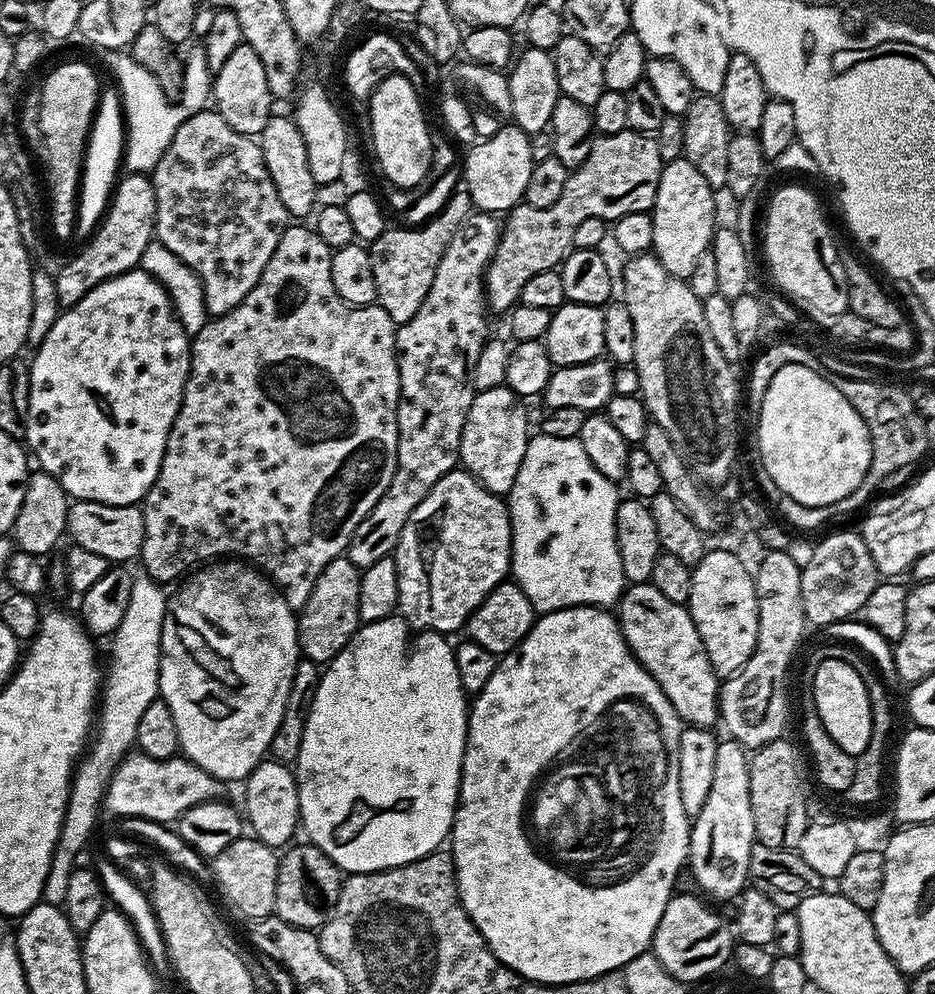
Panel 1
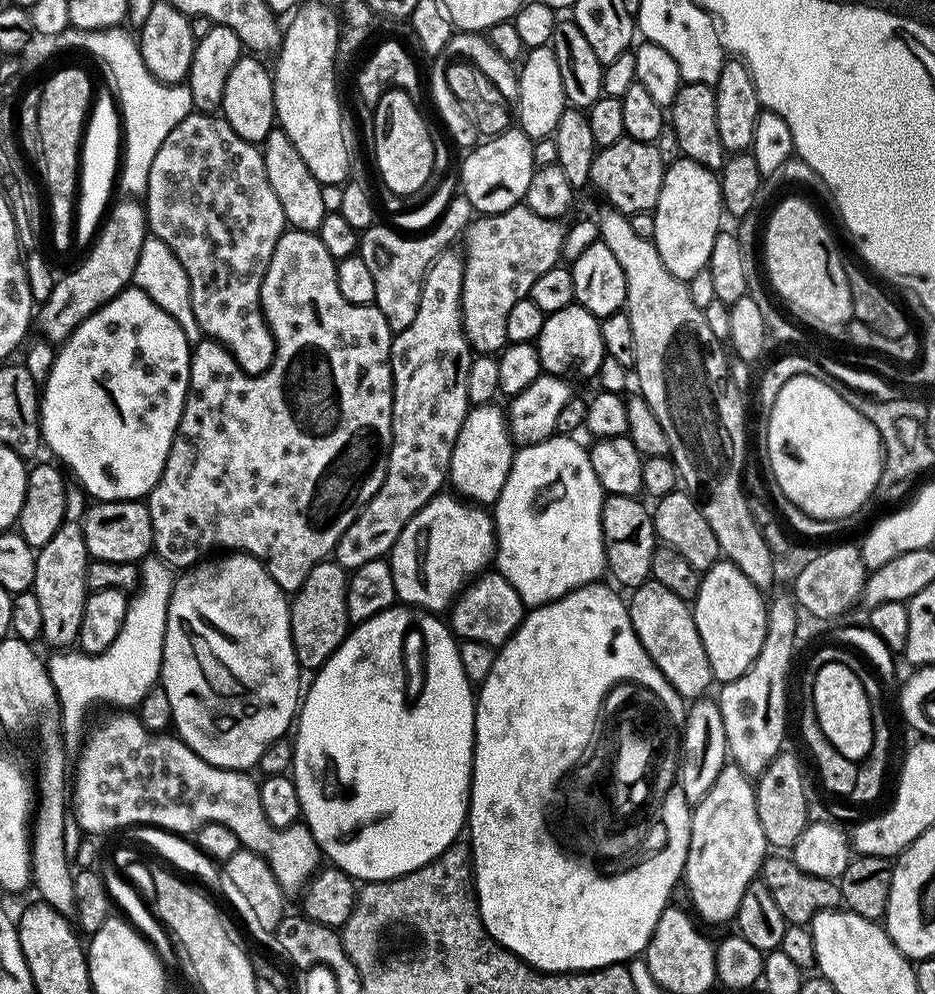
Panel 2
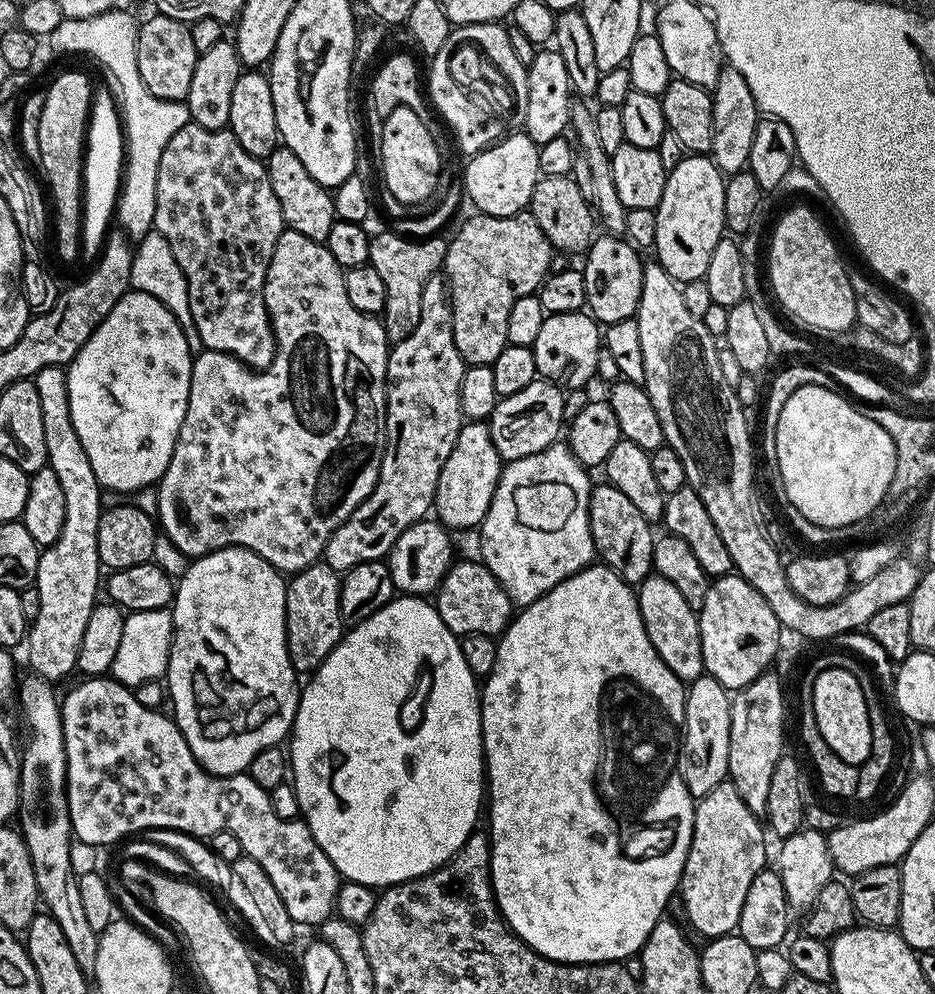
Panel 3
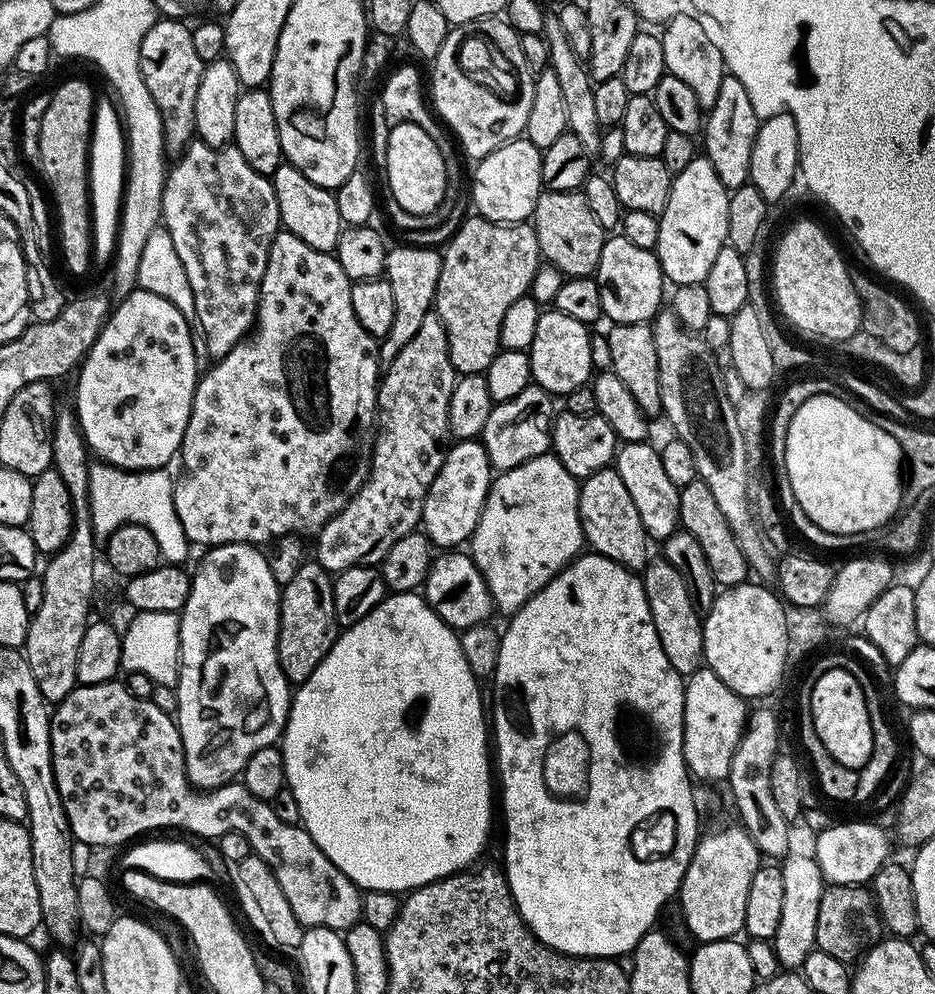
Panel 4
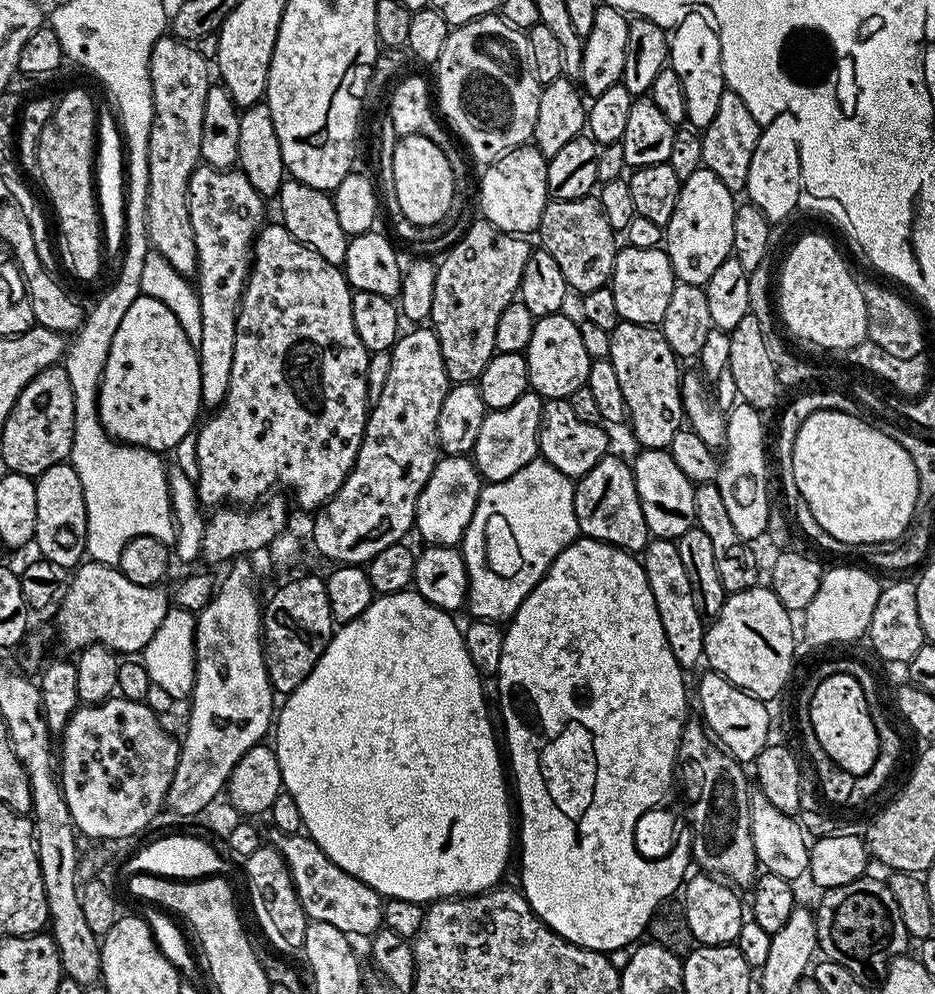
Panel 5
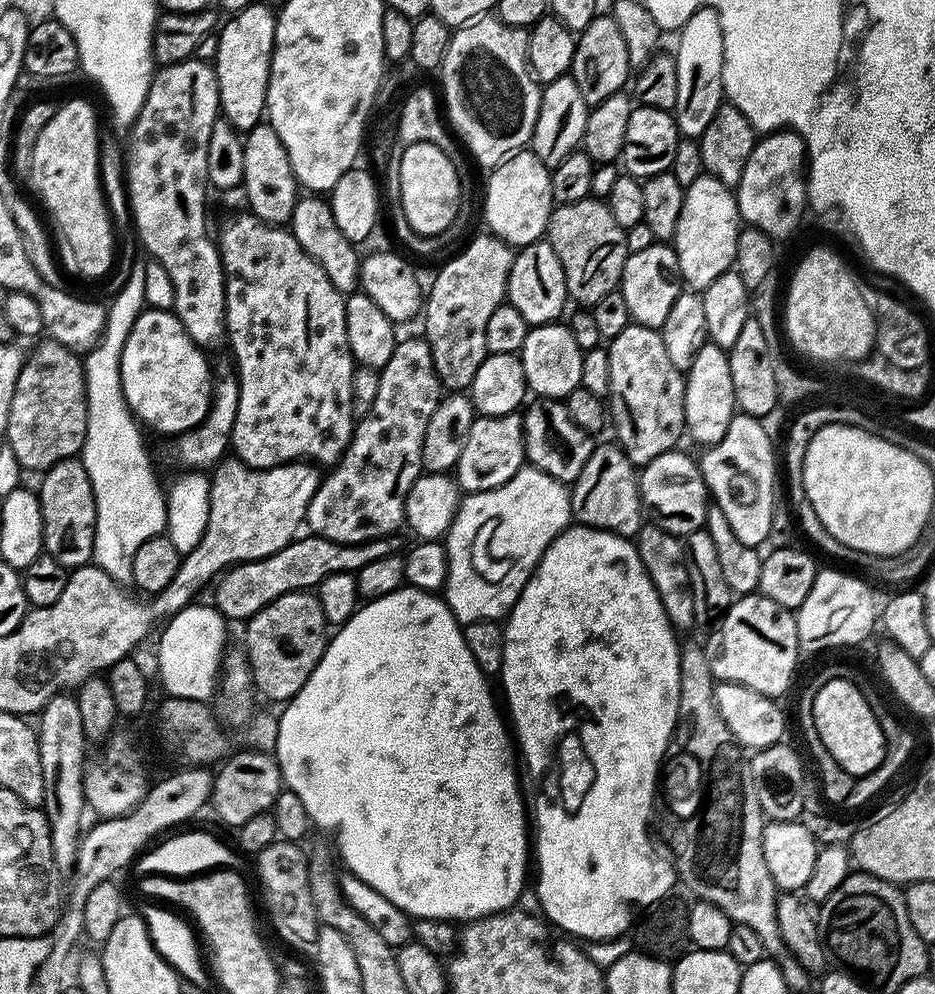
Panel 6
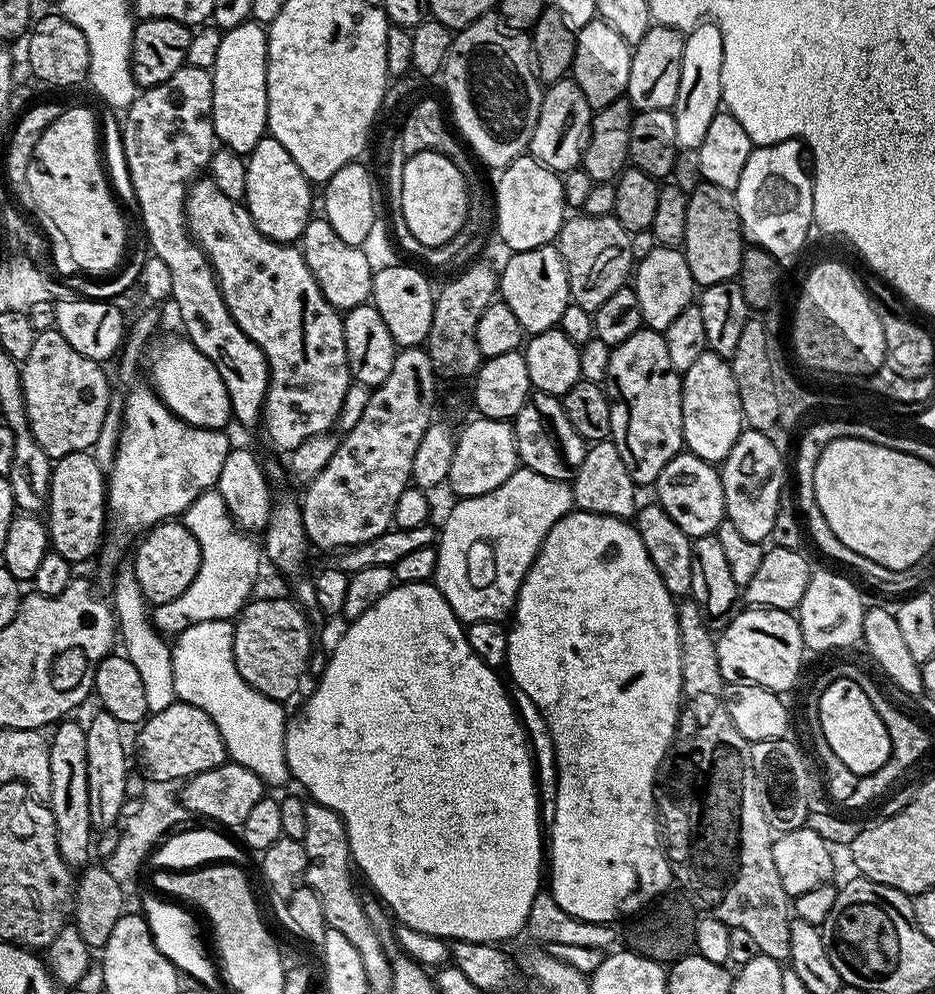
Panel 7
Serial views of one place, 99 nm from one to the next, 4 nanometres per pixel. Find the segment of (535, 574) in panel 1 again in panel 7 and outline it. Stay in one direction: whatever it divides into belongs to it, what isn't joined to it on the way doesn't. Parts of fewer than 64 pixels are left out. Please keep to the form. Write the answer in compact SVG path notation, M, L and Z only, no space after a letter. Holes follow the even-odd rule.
M520 466L492 492L460 498L455 502L457 504L453 506L452 513L444 520L444 529L442 526L438 532L434 583L446 598L450 610L454 610L456 617L465 625L483 620L503 621L513 611L516 595L520 593L522 582L540 553L546 534L550 534L554 522L573 511L571 487L565 481L546 478Z

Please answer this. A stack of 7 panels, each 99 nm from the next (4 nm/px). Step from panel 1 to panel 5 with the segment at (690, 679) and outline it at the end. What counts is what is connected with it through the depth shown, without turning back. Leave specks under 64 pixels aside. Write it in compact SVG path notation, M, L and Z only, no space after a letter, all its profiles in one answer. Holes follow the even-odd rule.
M649 539L642 553L642 563L646 582L650 582L650 594L654 594L654 606L658 606L658 618L662 618L670 654L674 654L681 668L691 670L699 660L701 663L705 659L706 621L698 614L698 606L694 606L694 590L690 590L690 578L678 554L676 541Z

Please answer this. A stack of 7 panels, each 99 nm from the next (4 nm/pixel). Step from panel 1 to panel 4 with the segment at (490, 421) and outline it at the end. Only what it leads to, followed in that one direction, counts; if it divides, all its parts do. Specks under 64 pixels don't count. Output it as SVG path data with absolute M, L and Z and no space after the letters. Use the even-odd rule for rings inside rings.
M479 439L456 440L445 451L444 461L434 482L430 482L420 515L422 531L437 549L456 550L471 541L493 479L492 463Z

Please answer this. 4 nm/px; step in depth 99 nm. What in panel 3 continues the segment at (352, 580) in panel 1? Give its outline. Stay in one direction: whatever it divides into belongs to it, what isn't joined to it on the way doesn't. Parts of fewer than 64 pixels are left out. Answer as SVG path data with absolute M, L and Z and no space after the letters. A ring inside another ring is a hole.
M317 562L306 570L295 573L286 584L286 638L288 639L288 653L292 667L300 674L311 674L319 668L325 658L334 650L334 646L346 631L340 613L340 582L341 573L335 572L329 564Z

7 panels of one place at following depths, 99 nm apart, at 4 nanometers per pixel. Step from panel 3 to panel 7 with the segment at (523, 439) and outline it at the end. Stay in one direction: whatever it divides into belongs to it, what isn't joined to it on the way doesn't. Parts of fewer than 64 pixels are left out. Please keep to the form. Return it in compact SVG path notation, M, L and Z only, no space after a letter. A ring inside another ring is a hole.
M475 418L456 436L454 462L450 462L447 487L452 487L457 497L481 496L492 492L518 467L516 455L516 429L507 420Z

